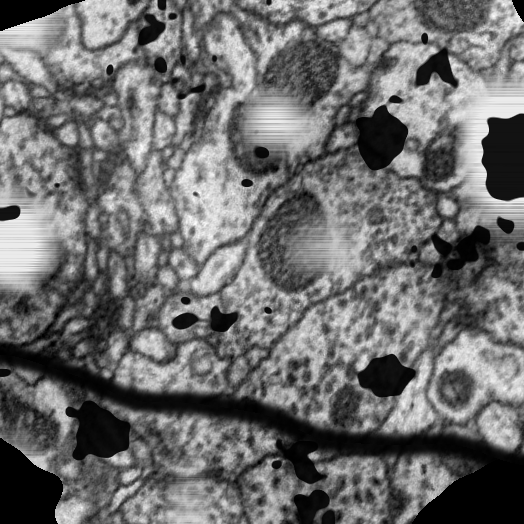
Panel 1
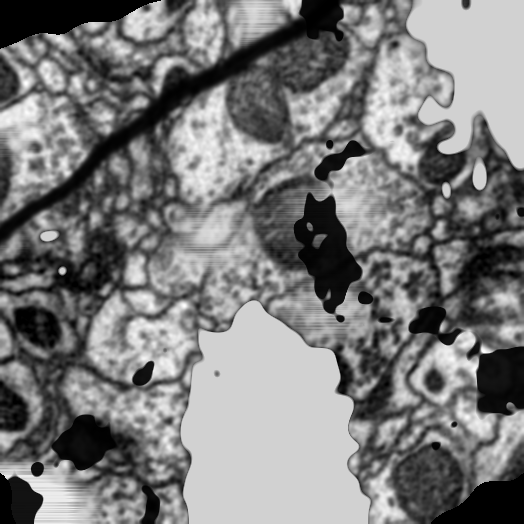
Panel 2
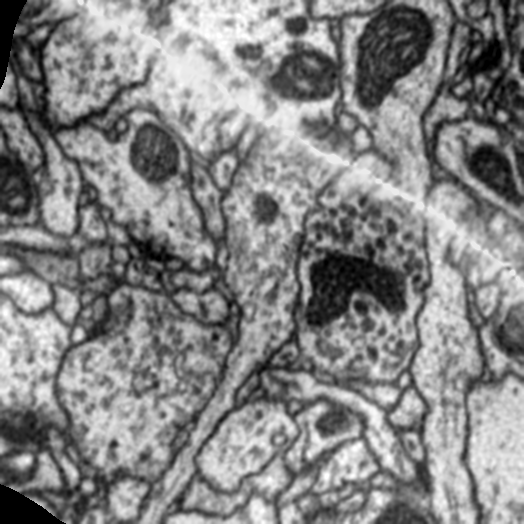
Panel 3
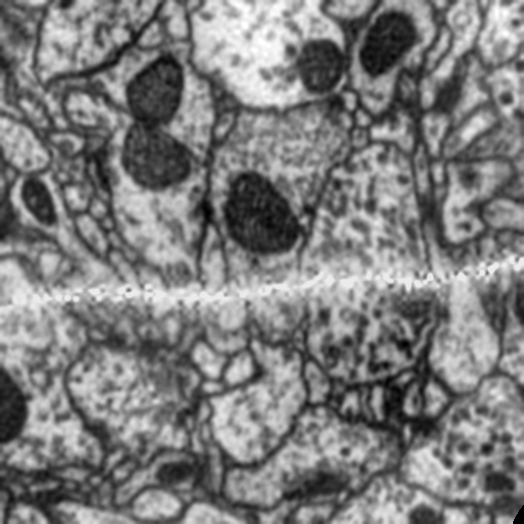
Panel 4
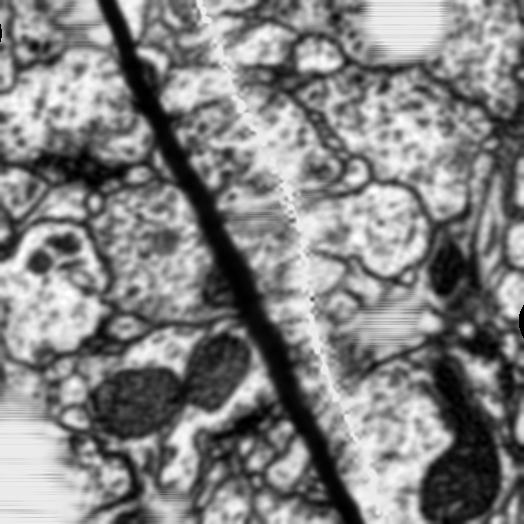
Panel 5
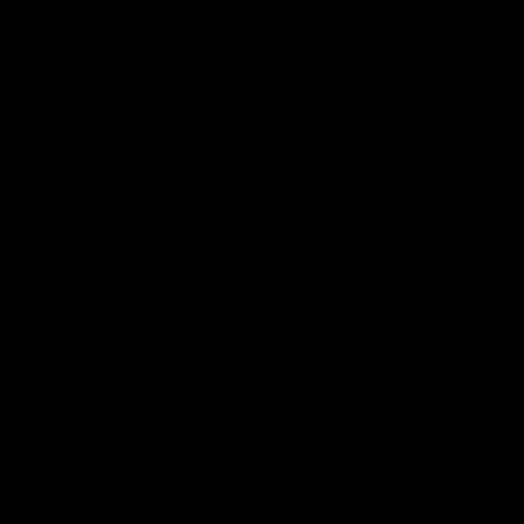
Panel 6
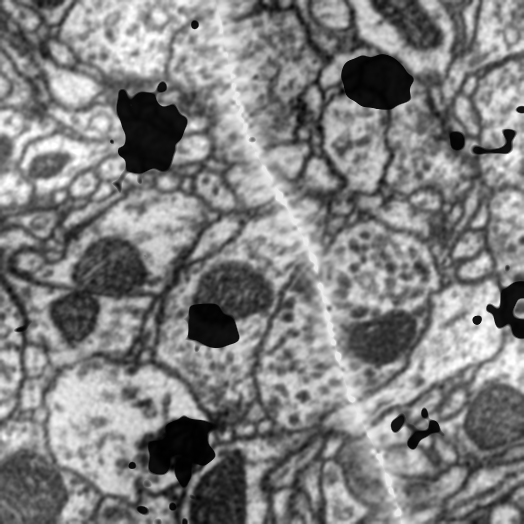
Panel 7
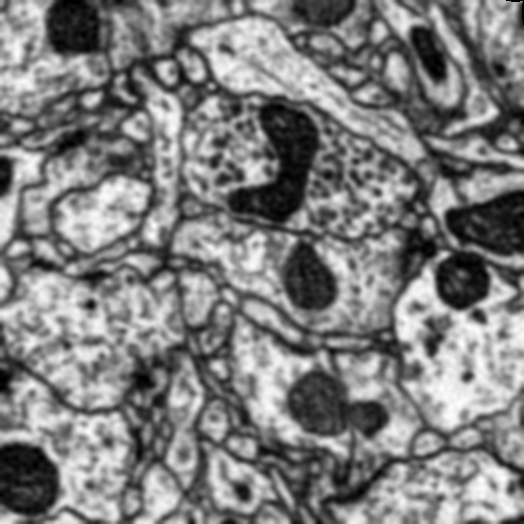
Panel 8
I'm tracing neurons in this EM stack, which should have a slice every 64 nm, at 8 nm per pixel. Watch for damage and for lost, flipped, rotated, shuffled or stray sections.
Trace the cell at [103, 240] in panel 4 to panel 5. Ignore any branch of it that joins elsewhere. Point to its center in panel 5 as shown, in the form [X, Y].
[284, 431]

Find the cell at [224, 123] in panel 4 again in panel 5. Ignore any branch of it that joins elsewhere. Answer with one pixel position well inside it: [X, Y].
[123, 328]

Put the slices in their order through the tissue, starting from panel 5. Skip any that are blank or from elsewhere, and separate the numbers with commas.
5, 1, 2, 4, 7, 8, 3

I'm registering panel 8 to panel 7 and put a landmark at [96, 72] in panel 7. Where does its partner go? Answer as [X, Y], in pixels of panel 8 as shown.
[137, 472]

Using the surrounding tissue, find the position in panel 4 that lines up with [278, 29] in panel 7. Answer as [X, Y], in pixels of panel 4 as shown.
[125, 455]

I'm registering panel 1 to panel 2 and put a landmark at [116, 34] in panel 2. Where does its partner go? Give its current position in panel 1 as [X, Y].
[75, 49]

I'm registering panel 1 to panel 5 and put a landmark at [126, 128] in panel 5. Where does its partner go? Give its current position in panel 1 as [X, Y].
[469, 291]

